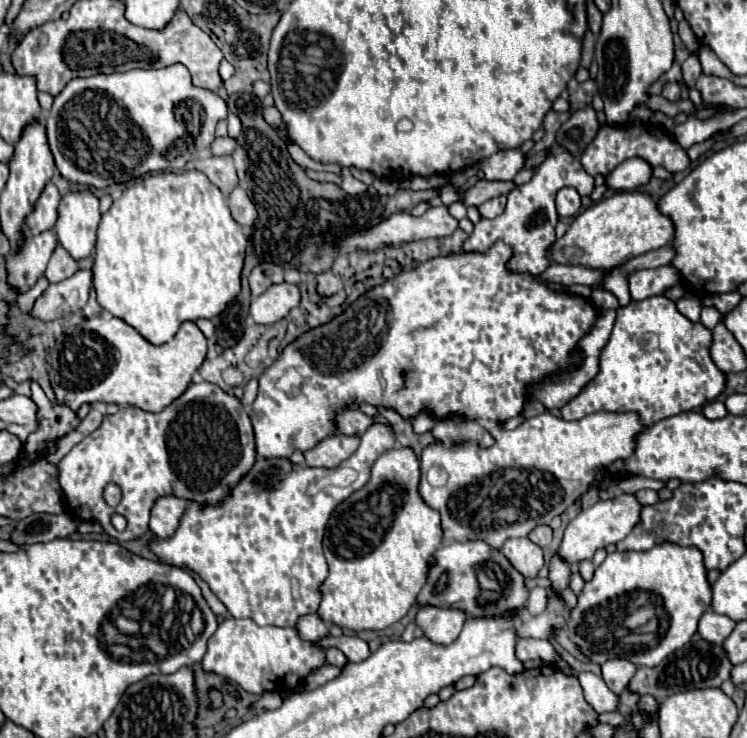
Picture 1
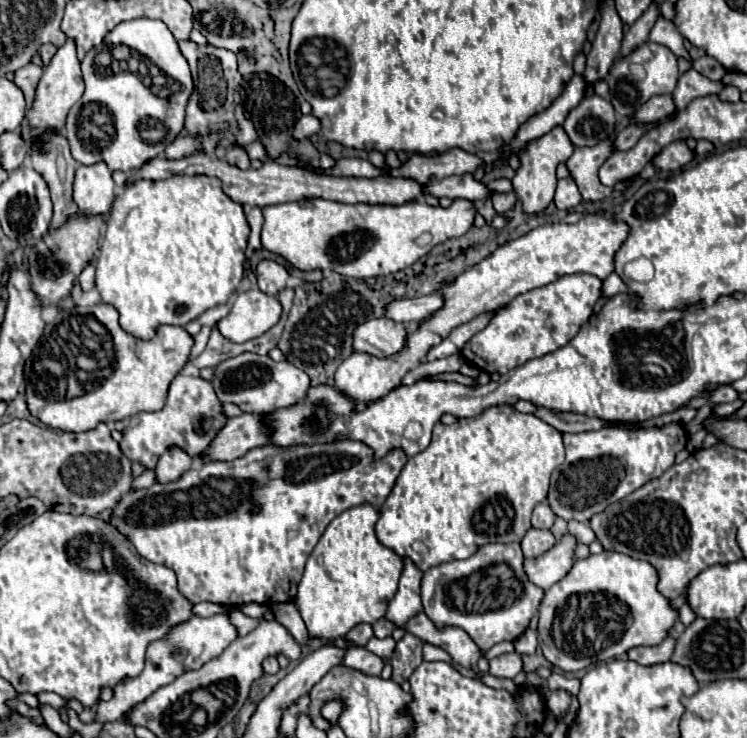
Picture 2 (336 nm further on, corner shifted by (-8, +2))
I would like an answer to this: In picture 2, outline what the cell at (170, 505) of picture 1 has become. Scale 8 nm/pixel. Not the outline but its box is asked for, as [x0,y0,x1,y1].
[156,447,192,483]

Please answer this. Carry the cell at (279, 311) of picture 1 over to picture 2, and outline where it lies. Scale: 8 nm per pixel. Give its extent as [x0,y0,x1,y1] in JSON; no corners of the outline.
[218,276,282,343]

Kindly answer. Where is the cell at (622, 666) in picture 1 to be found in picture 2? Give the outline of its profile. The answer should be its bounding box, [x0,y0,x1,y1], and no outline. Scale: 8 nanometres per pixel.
[628,635,674,665]

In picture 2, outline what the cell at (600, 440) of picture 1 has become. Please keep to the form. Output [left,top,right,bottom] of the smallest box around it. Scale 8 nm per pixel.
[376,405,564,571]

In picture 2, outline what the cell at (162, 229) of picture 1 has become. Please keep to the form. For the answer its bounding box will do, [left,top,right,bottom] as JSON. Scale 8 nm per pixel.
[96,171,250,339]

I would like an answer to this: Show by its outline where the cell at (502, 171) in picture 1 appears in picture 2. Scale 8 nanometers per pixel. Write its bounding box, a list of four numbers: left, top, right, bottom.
[424,173,492,201]

